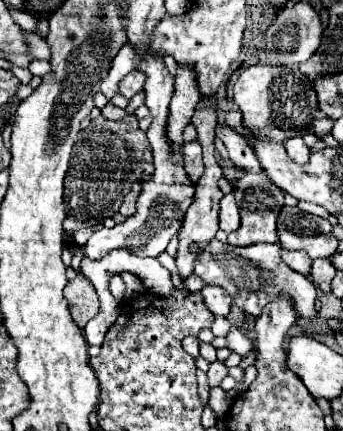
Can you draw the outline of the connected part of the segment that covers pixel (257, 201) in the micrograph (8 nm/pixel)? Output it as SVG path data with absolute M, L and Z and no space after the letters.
M272 183L258 185L258 187L264 187L262 193L254 193L250 189L236 189L238 191L236 203L240 205L242 223L234 233L228 235L230 245L248 247L248 245L254 245L254 243L276 243L278 241L278 237L276 237L276 213L282 207L282 191Z

